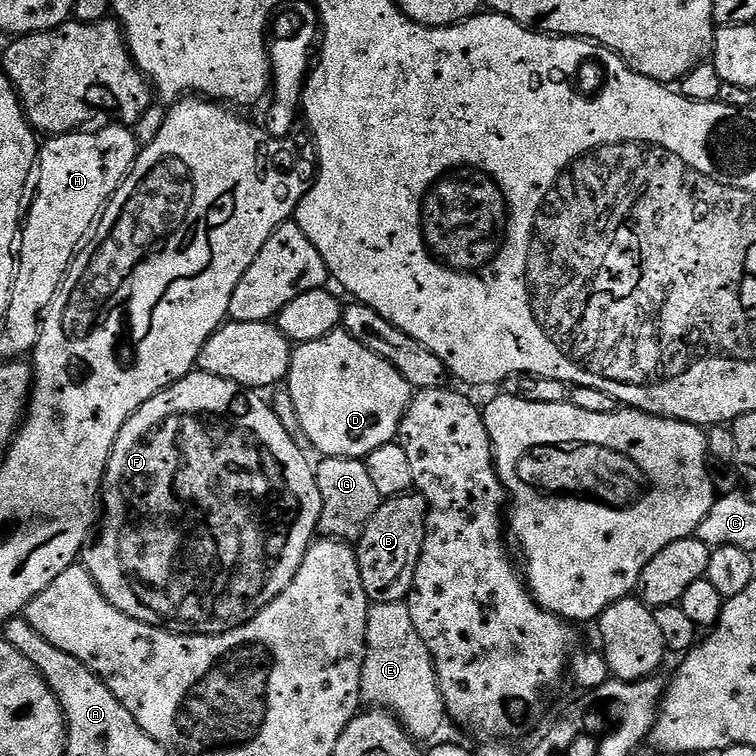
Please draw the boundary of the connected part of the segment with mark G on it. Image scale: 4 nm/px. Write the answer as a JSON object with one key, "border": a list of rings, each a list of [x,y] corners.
{"border":[[[329,456],[315,465],[318,490],[322,494],[322,514],[318,532],[321,537],[341,542],[359,541],[368,525],[368,519],[380,509],[382,498],[370,478],[370,470],[363,459],[351,460],[345,456]]]}

